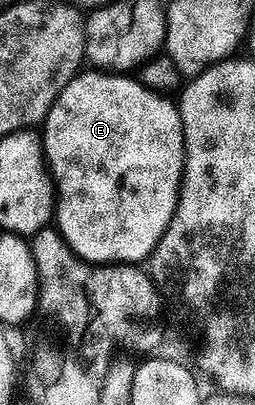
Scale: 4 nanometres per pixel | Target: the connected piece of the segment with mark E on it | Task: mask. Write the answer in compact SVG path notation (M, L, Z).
M84 70L64 87L62 94L58 94L54 106L50 106L48 116L42 125L42 143L44 162L48 166L49 174L52 175L52 185L56 187L54 224L64 236L64 241L68 243L69 248L91 264L136 264L147 261L158 238L162 238L162 234L168 228L180 193L180 176L184 173L184 131L180 121L180 110L173 101L171 104L168 99L165 93L147 88L145 84L140 83L139 79L131 75L103 70Z

